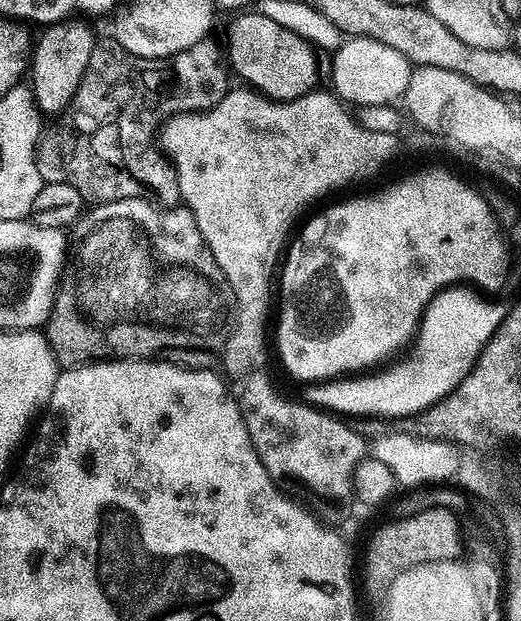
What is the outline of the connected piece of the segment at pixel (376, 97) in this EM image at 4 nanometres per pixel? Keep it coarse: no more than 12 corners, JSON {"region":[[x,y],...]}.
{"region":[[373,38],[332,58],[333,91],[354,106],[399,101],[412,65]]}

